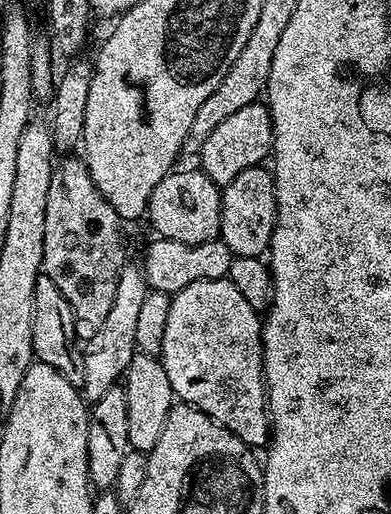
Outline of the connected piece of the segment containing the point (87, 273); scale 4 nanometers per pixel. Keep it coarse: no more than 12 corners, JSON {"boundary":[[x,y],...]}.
{"boundary":[[59,160],[42,273],[91,331],[128,264],[117,211]]}

